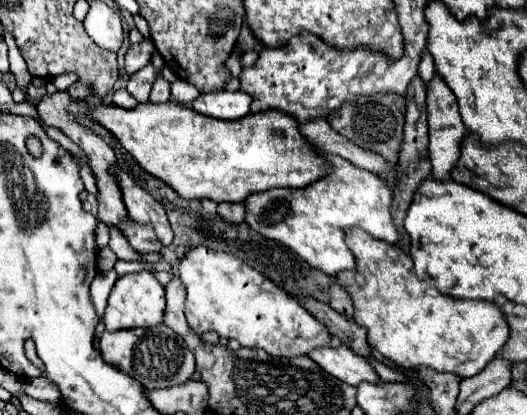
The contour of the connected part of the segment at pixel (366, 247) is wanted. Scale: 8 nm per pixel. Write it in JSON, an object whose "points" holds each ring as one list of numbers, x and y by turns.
{"points":[[354,228,348,232,348,246,352,248,352,254,356,256,358,268,356,272,362,276,362,284,358,282,354,272,338,272,340,284,346,288,346,292,354,300,354,320,368,330,368,344,376,348,384,358,400,364,402,368,434,368,438,372,450,372,460,378,476,376,484,370,484,366,494,360,494,356,500,352,500,348,506,344,510,336,510,326,504,318,504,312,494,302,480,302,480,300,456,300,452,296,446,296,438,292,428,282,418,280,414,272,414,260,410,252,376,240,368,236,364,230]]}

